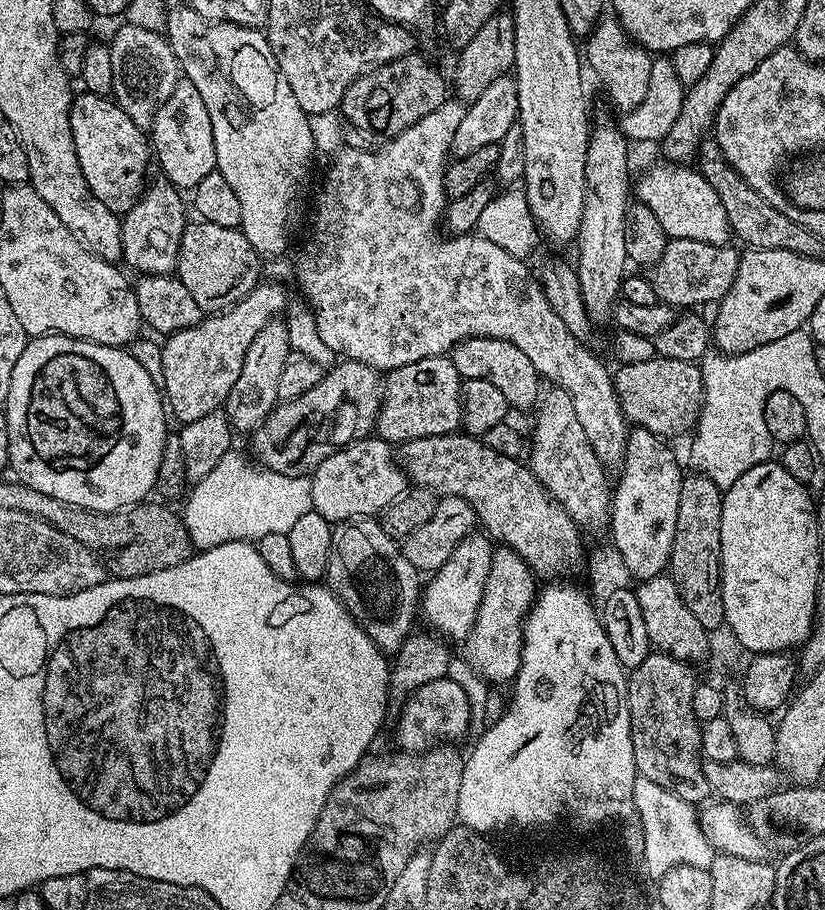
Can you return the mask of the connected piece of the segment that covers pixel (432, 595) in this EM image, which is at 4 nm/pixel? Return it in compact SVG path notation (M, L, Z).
M473 534L458 542L452 557L439 570L431 573L429 580L432 581L429 584L427 581L422 588L420 608L423 619L424 616L428 619L432 627L429 629L433 633L456 642L462 642L468 637L482 602L482 594L486 590L486 578L490 578L493 551L493 541L487 535Z

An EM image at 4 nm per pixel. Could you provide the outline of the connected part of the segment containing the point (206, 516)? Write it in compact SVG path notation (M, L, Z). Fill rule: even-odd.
M236 451L227 452L206 477L195 481L185 499L187 502L182 519L195 549L210 549L224 545L226 541L255 542L261 540L263 535L288 533L299 518L313 509L309 477L278 474L277 471L254 463L249 457L244 458Z

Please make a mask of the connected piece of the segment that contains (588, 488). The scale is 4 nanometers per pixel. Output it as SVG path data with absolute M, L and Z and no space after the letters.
M552 386L543 393L536 412L536 429L530 432L530 467L547 492L562 505L577 525L600 528L609 523L612 492L609 473L603 462L594 454L590 438L586 438L570 394L559 386Z

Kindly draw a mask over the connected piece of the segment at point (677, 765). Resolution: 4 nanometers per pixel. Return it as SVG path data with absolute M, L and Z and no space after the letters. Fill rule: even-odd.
M652 652L640 666L628 676L627 706L630 710L631 742L634 751L634 764L637 775L670 790L688 804L701 805L712 796L710 784L706 781L701 762L701 723L693 710L693 692L698 683L693 668L682 661L661 652Z

